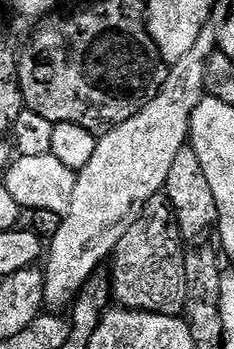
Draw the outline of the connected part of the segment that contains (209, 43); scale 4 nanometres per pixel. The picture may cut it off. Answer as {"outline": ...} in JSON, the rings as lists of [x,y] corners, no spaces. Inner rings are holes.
{"outline":[[[209,23],[198,35],[197,42],[189,54],[168,70],[162,91],[154,97],[133,119],[126,120],[118,128],[107,130],[96,143],[94,154],[86,167],[77,172],[72,203],[63,214],[60,229],[51,237],[44,274],[44,304],[52,311],[71,306],[85,282],[103,265],[104,259],[115,252],[118,243],[125,237],[130,227],[144,211],[145,203],[157,196],[169,178],[171,164],[178,151],[185,148],[188,141],[189,121],[202,97],[205,96],[205,67],[213,53],[217,52],[218,32],[215,24]]]}

